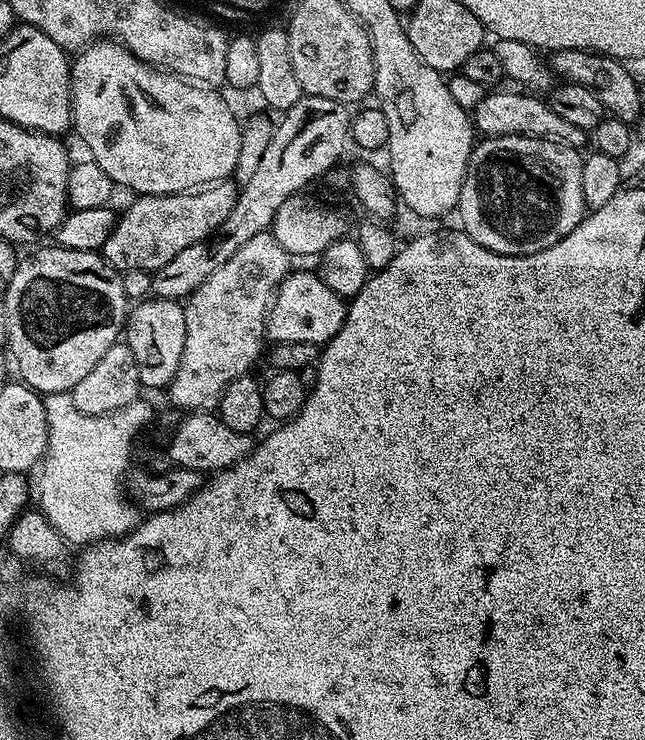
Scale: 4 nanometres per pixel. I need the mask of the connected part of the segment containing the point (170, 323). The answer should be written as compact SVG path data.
M145 298L129 311L126 321L127 351L134 354L138 362L138 374L145 389L167 389L168 383L182 362L182 350L186 346L186 314L184 304L178 300Z

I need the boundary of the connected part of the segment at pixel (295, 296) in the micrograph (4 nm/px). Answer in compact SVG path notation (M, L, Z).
M289 271L272 298L272 306L268 309L266 336L272 344L286 342L310 342L323 346L342 330L344 319L348 313L345 297L334 294L326 282L315 272Z

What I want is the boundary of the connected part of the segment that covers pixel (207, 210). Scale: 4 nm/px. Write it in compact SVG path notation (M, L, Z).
M217 182L211 186L201 187L199 190L175 192L172 196L137 195L133 199L136 201L124 213L121 211L117 215L116 225L110 238L106 238L102 255L108 261L108 265L121 274L128 271L157 272L162 266L166 266L166 262L170 262L170 258L174 258L174 254L182 254L186 246L194 246L198 242L207 240L218 230L218 226L222 226L222 222L226 222L226 214L234 210L237 191L235 183Z

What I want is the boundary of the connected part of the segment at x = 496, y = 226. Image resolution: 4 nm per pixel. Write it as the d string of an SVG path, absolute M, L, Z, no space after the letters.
M489 136L472 149L460 191L459 227L486 250L507 256L529 256L554 246L586 215L582 198L582 156L577 149L529 136Z

